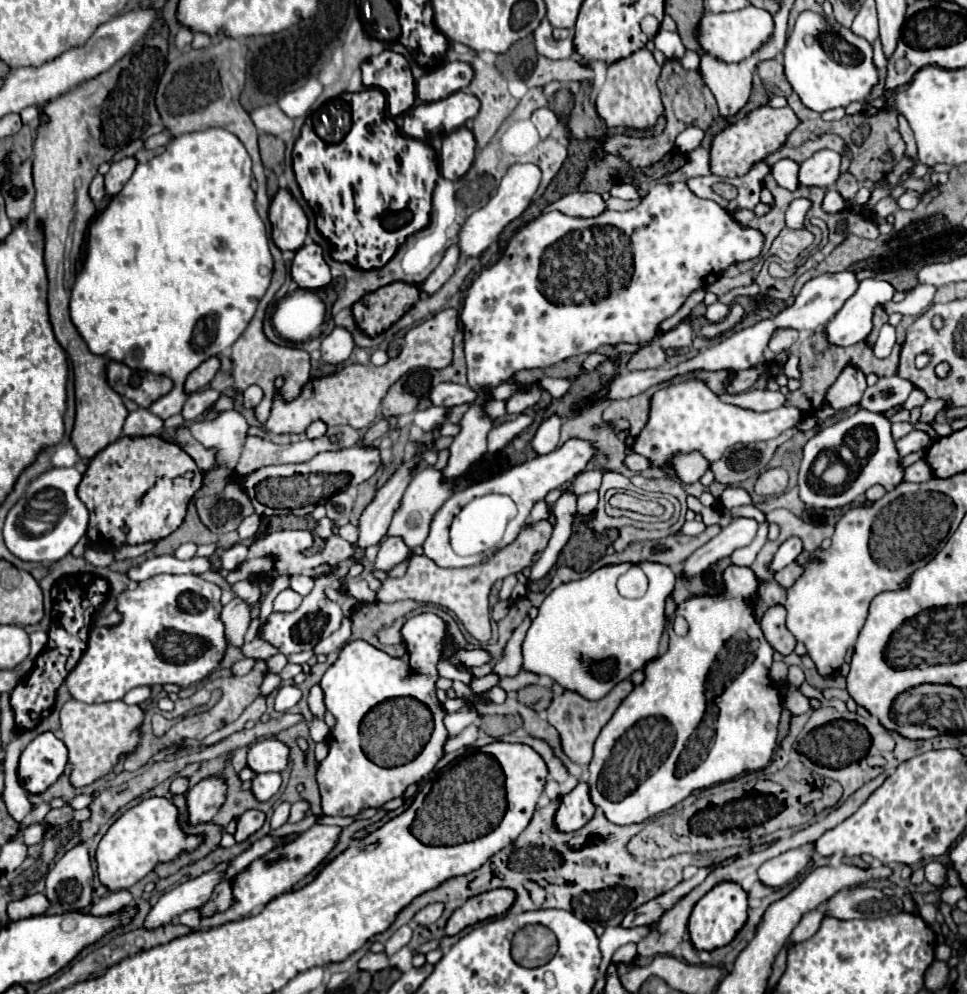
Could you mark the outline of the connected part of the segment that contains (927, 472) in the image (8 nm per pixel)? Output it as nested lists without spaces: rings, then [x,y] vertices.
[[[918,460],[918,462],[914,462],[912,466],[908,466],[904,470],[902,482],[926,482],[930,478],[932,478],[932,470],[926,464],[926,460]]]

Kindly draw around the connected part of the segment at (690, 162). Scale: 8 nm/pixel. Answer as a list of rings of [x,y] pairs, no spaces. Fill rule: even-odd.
[[[704,146],[686,152],[686,164],[666,176],[666,182],[688,182],[694,176],[710,174],[710,152]]]

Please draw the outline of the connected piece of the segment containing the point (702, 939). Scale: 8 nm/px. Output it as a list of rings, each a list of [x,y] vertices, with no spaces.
[[[722,882],[718,886],[714,886],[704,898],[698,900],[698,904],[694,906],[692,914],[690,914],[690,922],[688,922],[688,930],[692,936],[692,944],[696,950],[716,950],[720,946],[726,946],[732,942],[732,938],[738,934],[738,930],[744,926],[746,922],[746,910],[748,910],[748,894],[744,892],[744,888],[736,882]]]

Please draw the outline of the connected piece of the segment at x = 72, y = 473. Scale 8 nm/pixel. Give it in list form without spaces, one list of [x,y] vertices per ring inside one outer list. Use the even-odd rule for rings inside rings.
[[[50,468],[30,484],[4,522],[4,542],[14,556],[26,562],[56,562],[86,534],[88,508],[76,496],[80,480],[82,474],[76,468]]]

